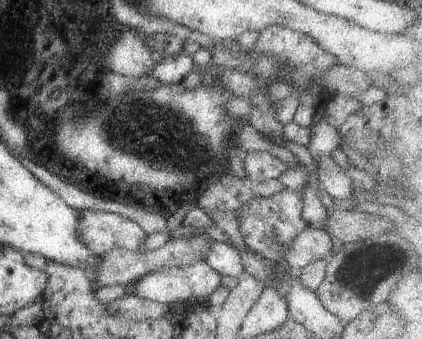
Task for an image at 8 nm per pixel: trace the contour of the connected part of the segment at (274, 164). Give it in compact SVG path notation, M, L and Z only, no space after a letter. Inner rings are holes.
M249 151L243 154L247 177L254 182L268 182L279 179L286 170L287 164L268 152Z

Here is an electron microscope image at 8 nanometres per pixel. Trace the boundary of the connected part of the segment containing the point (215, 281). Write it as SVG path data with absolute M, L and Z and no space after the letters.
M200 261L198 264L191 264L190 266L170 267L153 271L138 283L132 283L136 285L136 289L131 294L158 303L172 304L176 300L185 303L208 298L221 285L220 280L222 280L222 276L216 270L212 270L206 261Z

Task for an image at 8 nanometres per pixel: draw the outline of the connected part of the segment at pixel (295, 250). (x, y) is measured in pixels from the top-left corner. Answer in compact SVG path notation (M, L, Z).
M307 224L284 250L285 264L299 271L310 262L328 260L333 255L332 246L332 237L328 232Z

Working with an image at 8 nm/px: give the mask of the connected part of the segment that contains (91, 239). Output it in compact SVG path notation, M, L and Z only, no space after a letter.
M79 210L81 222L77 227L79 234L87 246L99 255L106 255L115 247L138 251L148 234L140 226L112 212Z

